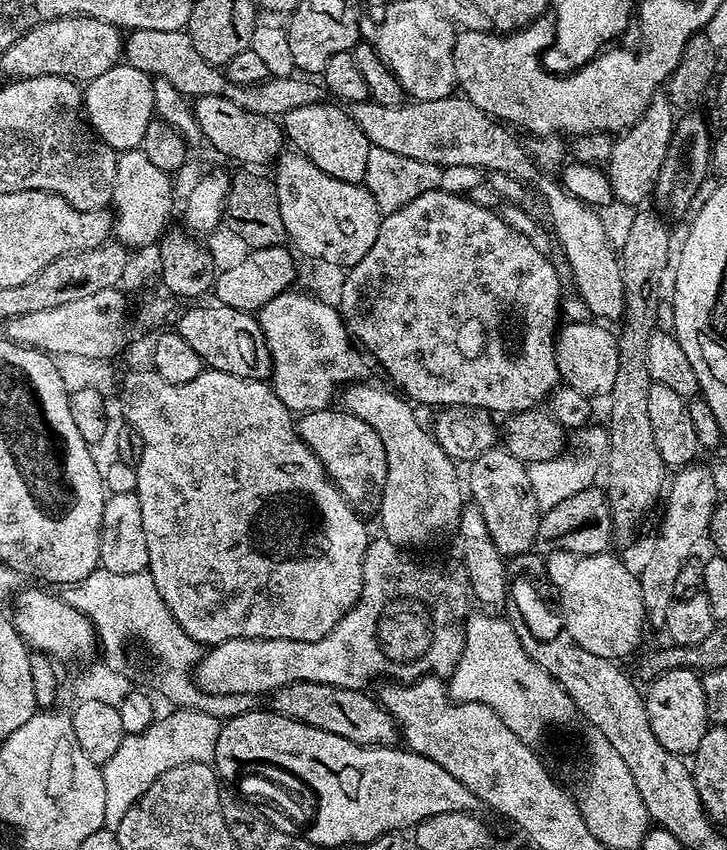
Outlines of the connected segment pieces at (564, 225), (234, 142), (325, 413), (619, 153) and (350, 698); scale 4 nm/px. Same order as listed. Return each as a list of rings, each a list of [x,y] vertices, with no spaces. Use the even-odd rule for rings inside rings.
[[[558,184],[553,186],[552,192],[548,192],[543,199],[546,201],[546,210],[549,214],[548,224],[552,226],[564,252],[579,296],[587,308],[596,315],[593,317],[617,321],[624,311],[624,283],[620,278],[619,259],[608,244],[606,230],[599,217],[601,215],[568,194]]]
[[[198,97],[191,105],[192,115],[196,117],[196,124],[200,127],[201,137],[209,140],[218,151],[232,160],[237,160],[240,166],[260,166],[256,164],[271,165],[279,157],[286,144],[286,137],[281,125],[271,116],[263,116],[258,113],[251,113],[244,110],[224,97]]]
[[[329,406],[305,412],[298,420],[298,435],[322,462],[324,472],[349,501],[357,502],[361,513],[375,513],[380,507],[386,484],[387,462],[385,447],[370,425],[354,414]]]
[[[657,92],[653,94],[642,116],[613,141],[606,171],[613,197],[618,202],[636,204],[645,198],[647,192],[649,195],[650,187],[655,185],[657,172],[668,153],[675,121],[676,114],[667,95]]]
[[[290,682],[286,686],[277,688],[271,693],[271,711],[280,716],[294,718],[306,726],[314,726],[318,730],[326,730],[326,734],[338,734],[338,738],[346,738],[346,742],[354,742],[363,748],[390,748],[397,743],[398,729],[396,720],[379,704],[375,695],[367,696],[367,691],[358,688],[343,688],[330,686],[322,682]]]

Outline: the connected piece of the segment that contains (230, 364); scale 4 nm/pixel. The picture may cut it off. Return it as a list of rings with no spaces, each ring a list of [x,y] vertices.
[[[209,302],[205,308],[188,308],[174,324],[174,331],[202,358],[205,369],[234,374],[238,378],[267,381],[272,374],[272,359],[260,321],[251,312],[234,310],[225,304]]]

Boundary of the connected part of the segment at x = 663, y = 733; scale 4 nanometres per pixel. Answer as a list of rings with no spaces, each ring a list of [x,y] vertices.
[[[675,668],[651,681],[647,688],[644,709],[650,730],[654,730],[654,738],[658,738],[658,742],[675,756],[691,757],[692,752],[698,750],[698,742],[702,742],[702,734],[706,734],[710,726],[706,714],[706,694],[702,694],[700,676],[690,668]]]

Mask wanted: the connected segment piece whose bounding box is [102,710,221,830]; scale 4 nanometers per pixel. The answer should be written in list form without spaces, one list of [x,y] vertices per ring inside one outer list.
[[[172,710],[169,716],[161,715],[152,725],[133,736],[125,735],[122,746],[110,757],[110,762],[102,766],[106,782],[106,814],[104,827],[114,830],[122,822],[122,814],[134,806],[153,782],[166,770],[182,766],[182,762],[202,762],[212,764],[214,746],[218,742],[221,721],[210,714],[191,710]]]

